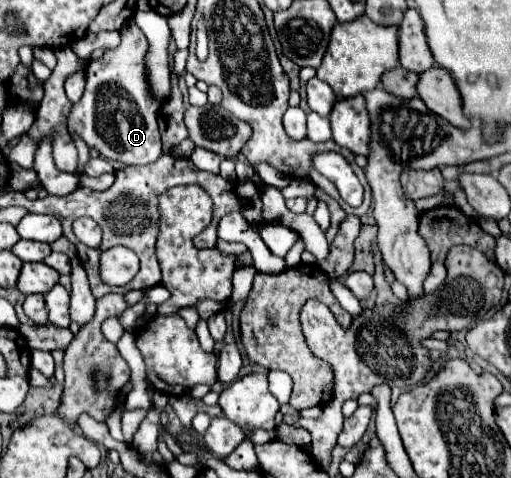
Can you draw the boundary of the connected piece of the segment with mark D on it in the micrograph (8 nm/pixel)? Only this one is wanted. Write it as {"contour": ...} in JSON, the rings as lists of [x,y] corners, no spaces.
{"contour":[[[129,19],[121,27],[121,45],[105,51],[103,57],[85,67],[85,93],[69,113],[69,131],[77,131],[89,147],[99,151],[101,157],[123,165],[147,165],[155,163],[163,155],[157,129],[157,113],[161,105],[147,89],[143,65],[145,51],[145,35],[137,23]]]}

